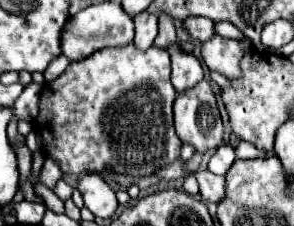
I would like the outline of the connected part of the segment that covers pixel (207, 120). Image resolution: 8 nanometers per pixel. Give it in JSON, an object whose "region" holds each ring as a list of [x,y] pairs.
{"region":[[[203,78],[197,86],[179,92],[173,112],[177,136],[183,142],[193,144],[199,152],[215,150],[219,146],[223,124],[209,80]]]}

